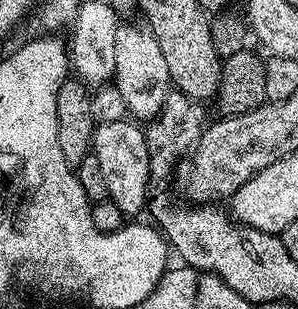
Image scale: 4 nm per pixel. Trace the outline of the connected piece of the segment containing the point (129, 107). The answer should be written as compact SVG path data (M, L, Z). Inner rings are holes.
M121 24L118 36L114 36L114 85L118 92L122 92L122 100L126 100L126 111L133 119L151 120L162 108L165 93L170 86L166 60L151 30L143 25L128 25L132 24Z

